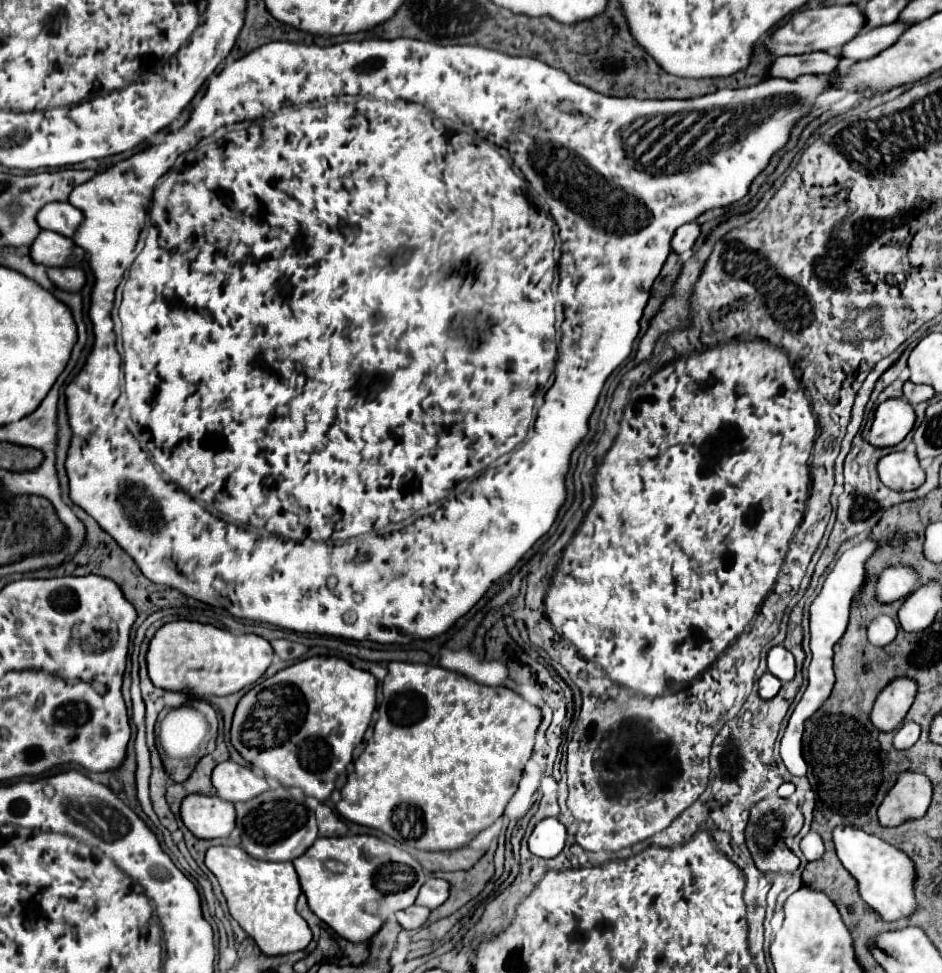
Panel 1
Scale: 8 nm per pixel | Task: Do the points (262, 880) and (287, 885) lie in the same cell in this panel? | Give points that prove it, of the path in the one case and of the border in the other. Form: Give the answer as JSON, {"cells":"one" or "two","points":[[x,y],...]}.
{"cells":"one","points":[[272,881],[284,891]]}

